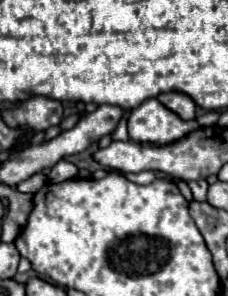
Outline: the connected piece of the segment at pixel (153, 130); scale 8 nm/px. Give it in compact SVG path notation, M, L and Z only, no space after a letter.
M158 99L144 101L140 107L132 109L128 117L130 139L138 143L164 145L164 143L178 141L196 129L198 129L196 119L180 121L180 117L164 109L164 105L160 105Z

